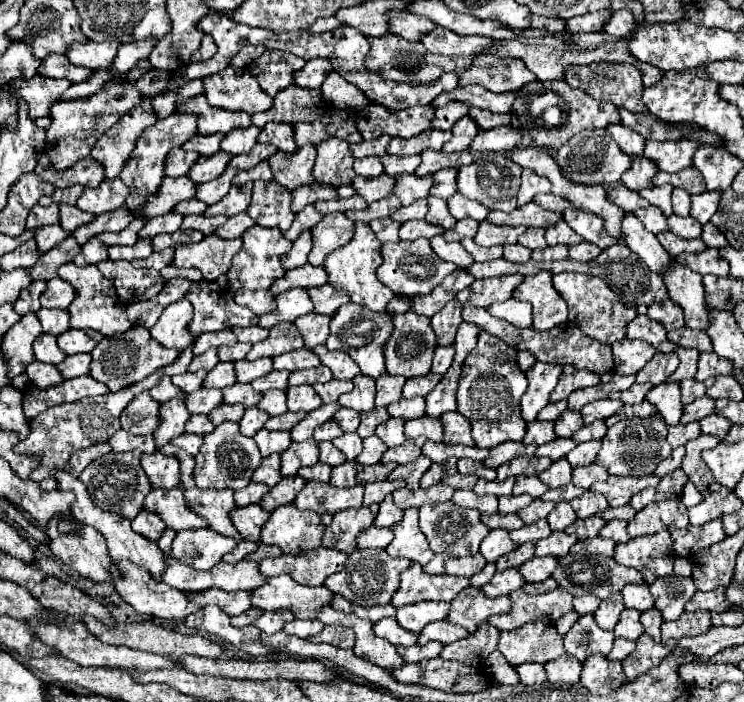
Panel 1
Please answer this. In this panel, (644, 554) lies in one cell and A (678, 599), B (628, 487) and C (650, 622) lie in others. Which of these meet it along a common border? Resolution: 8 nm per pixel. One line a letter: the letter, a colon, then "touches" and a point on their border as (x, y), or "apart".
A: touches (661, 576)
B: apart
C: apart

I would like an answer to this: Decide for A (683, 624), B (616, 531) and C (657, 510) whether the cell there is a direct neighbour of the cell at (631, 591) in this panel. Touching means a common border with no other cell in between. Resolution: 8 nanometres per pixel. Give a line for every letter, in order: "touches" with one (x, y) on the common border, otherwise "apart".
A: apart
B: apart
C: apart

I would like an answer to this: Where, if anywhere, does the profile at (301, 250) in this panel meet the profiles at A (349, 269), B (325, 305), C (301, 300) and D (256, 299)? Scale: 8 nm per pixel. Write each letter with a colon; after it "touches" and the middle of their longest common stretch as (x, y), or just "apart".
A: apart
B: apart
C: apart
D: touches (284, 255)

